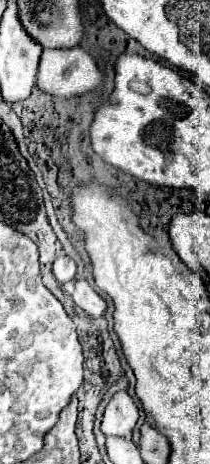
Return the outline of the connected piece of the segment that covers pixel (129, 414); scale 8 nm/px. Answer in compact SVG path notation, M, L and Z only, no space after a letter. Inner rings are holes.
M115 392L103 412L101 430L103 434L131 438L131 432L137 424L139 412L133 398L127 392Z

